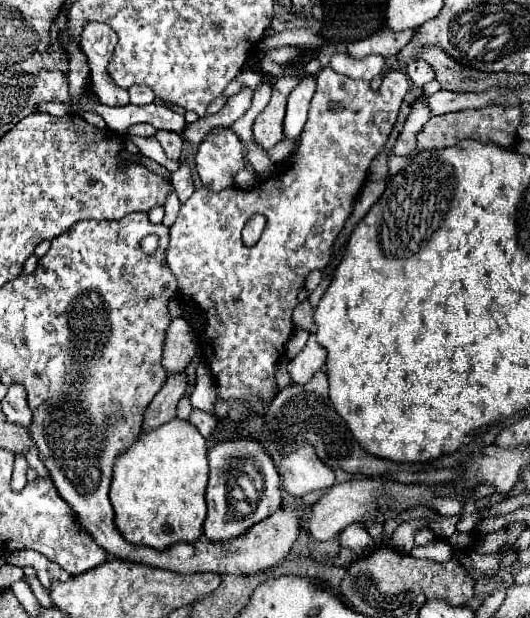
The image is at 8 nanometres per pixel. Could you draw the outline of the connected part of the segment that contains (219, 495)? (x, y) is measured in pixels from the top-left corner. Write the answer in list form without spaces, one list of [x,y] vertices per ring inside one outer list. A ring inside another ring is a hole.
[[[244,438],[242,442],[220,442],[210,448],[208,460],[210,460],[210,480],[206,490],[206,504],[208,504],[208,518],[204,522],[206,540],[232,540],[234,536],[242,536],[242,532],[248,532],[248,528],[272,516],[280,508],[282,498],[280,498],[278,470],[272,458],[264,452],[260,442],[250,438]]]

